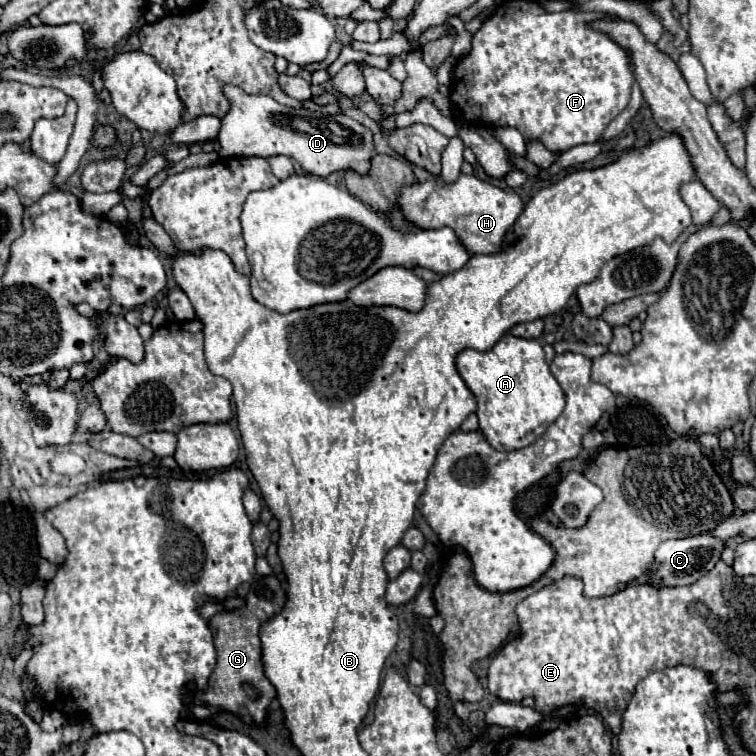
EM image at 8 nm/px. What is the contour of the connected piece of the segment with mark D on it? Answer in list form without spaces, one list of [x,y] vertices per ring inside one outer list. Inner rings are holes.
[[[225,86],[225,96],[231,102],[229,114],[223,118],[219,130],[221,156],[261,156],[269,158],[283,154],[295,158],[299,166],[313,176],[329,176],[337,170],[355,170],[357,174],[369,174],[371,158],[375,156],[373,134],[357,120],[337,114],[311,112],[307,108],[295,110],[275,102],[271,96],[249,96],[237,86]]]

